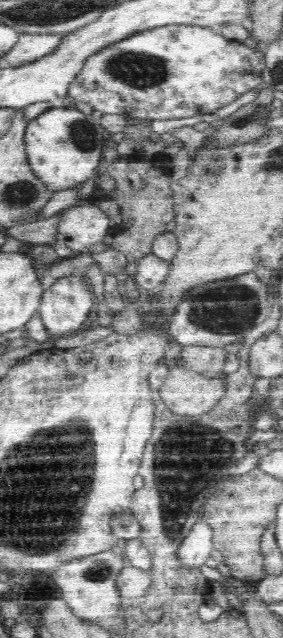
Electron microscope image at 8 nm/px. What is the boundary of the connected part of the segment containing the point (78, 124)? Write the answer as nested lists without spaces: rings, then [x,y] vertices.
[[[60,103],[53,105],[52,108],[45,110],[35,119],[28,121],[24,144],[29,160],[29,166],[37,179],[41,180],[53,193],[59,190],[77,188],[79,184],[89,178],[95,178],[97,170],[103,166],[103,153],[108,132],[103,126],[99,126],[100,120],[95,120],[91,115],[77,110],[76,107],[67,108]]]

